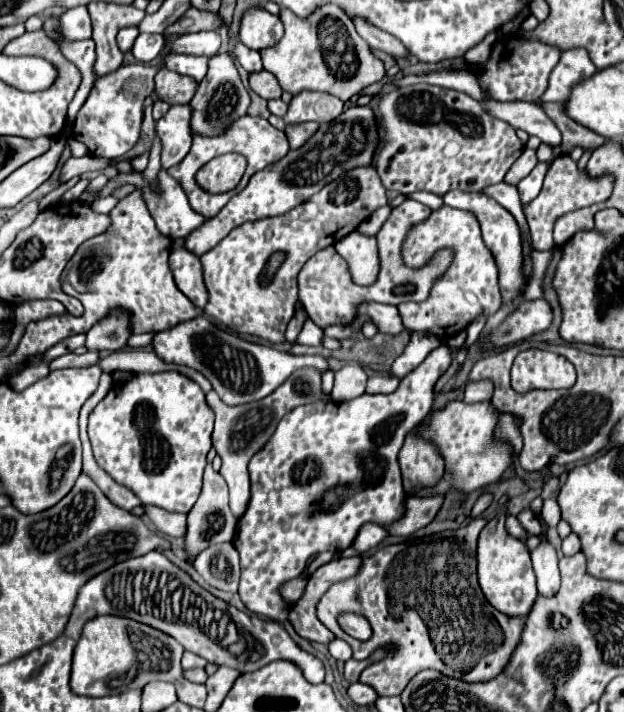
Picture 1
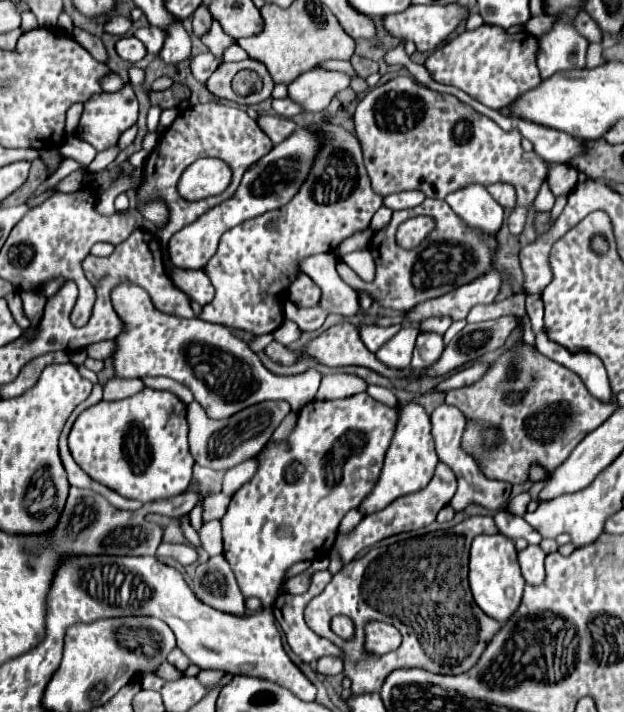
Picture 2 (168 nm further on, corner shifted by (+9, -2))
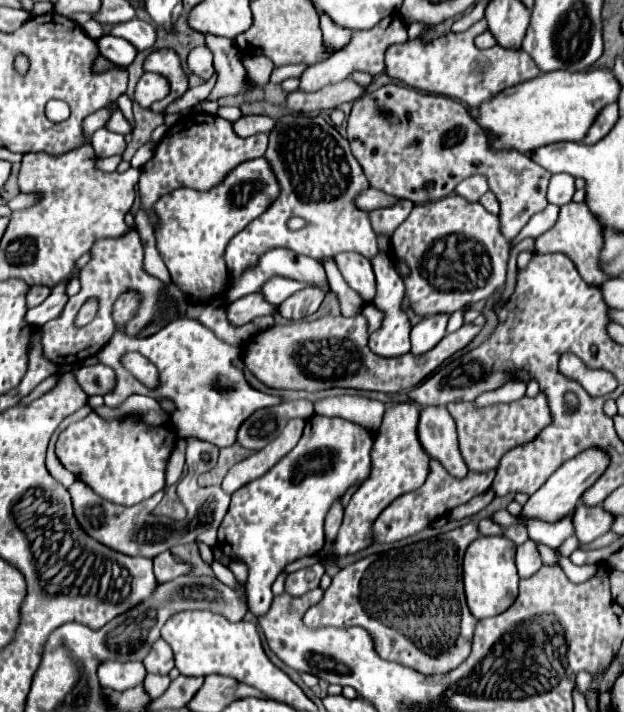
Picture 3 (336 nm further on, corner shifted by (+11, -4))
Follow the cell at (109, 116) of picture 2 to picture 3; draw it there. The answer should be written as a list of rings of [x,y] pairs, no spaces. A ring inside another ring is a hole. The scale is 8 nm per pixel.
[[[113,110],[113,116],[111,116],[111,120],[107,122],[107,128],[109,128],[111,132],[119,132],[119,134],[129,134],[129,132],[131,132],[127,120],[125,120],[123,114],[121,114],[121,110]]]

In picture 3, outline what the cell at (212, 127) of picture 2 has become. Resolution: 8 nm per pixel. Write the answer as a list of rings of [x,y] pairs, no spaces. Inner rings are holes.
[[[193,112],[189,116],[183,116],[159,142],[155,156],[141,168],[141,178],[139,178],[141,204],[149,212],[163,194],[169,194],[175,188],[187,186],[195,190],[209,190],[217,186],[225,178],[225,174],[233,170],[237,164],[263,156],[265,148],[267,148],[267,134],[239,138],[233,132],[231,122],[219,116],[211,116],[205,112]]]

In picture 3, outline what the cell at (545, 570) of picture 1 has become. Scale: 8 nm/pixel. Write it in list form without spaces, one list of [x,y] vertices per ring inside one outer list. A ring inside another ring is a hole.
[[[527,540],[521,546],[517,546],[517,570],[521,578],[533,576],[541,566],[543,562],[537,552],[537,544],[533,540]]]

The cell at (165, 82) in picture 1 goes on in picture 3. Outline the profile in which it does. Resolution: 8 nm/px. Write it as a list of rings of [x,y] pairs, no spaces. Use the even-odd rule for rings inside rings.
[[[143,74],[141,80],[137,82],[133,102],[137,102],[143,108],[149,108],[151,102],[165,98],[167,94],[169,94],[169,82],[163,76]]]

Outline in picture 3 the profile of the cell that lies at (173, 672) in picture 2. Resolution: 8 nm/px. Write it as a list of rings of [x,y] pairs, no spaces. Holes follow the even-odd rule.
[[[101,662],[97,668],[97,678],[101,686],[113,688],[113,690],[127,690],[131,686],[137,686],[145,680],[145,666],[141,662]]]

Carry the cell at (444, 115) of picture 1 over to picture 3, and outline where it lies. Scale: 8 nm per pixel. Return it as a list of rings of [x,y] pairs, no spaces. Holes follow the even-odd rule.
[[[403,84],[381,86],[353,102],[351,114],[347,118],[347,140],[371,188],[377,188],[395,198],[411,200],[413,204],[441,200],[449,196],[463,178],[469,178],[473,174],[487,176],[489,190],[497,196],[501,204],[501,210],[499,210],[501,234],[507,240],[513,240],[523,230],[523,226],[531,220],[531,216],[541,212],[549,204],[545,194],[547,194],[549,178],[553,174],[541,168],[539,164],[535,164],[531,158],[527,158],[527,154],[513,152],[513,150],[493,152],[489,148],[487,134],[479,128],[475,118],[469,116],[469,112],[453,98],[445,98],[437,94],[423,94]]]

